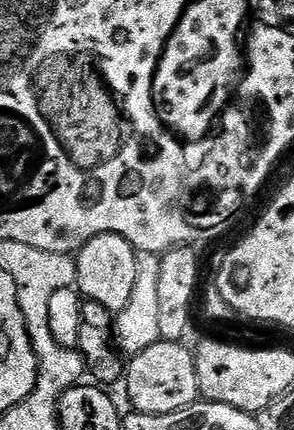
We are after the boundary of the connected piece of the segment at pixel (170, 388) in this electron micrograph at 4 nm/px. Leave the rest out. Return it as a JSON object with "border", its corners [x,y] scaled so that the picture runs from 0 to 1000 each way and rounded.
{"border":[[[548,791],[480,823],[446,826],[429,851],[432,888],[435,926],[449,933],[446,951],[466,963],[605,958],[680,926],[667,835],[656,816],[636,814],[612,795]]]}

